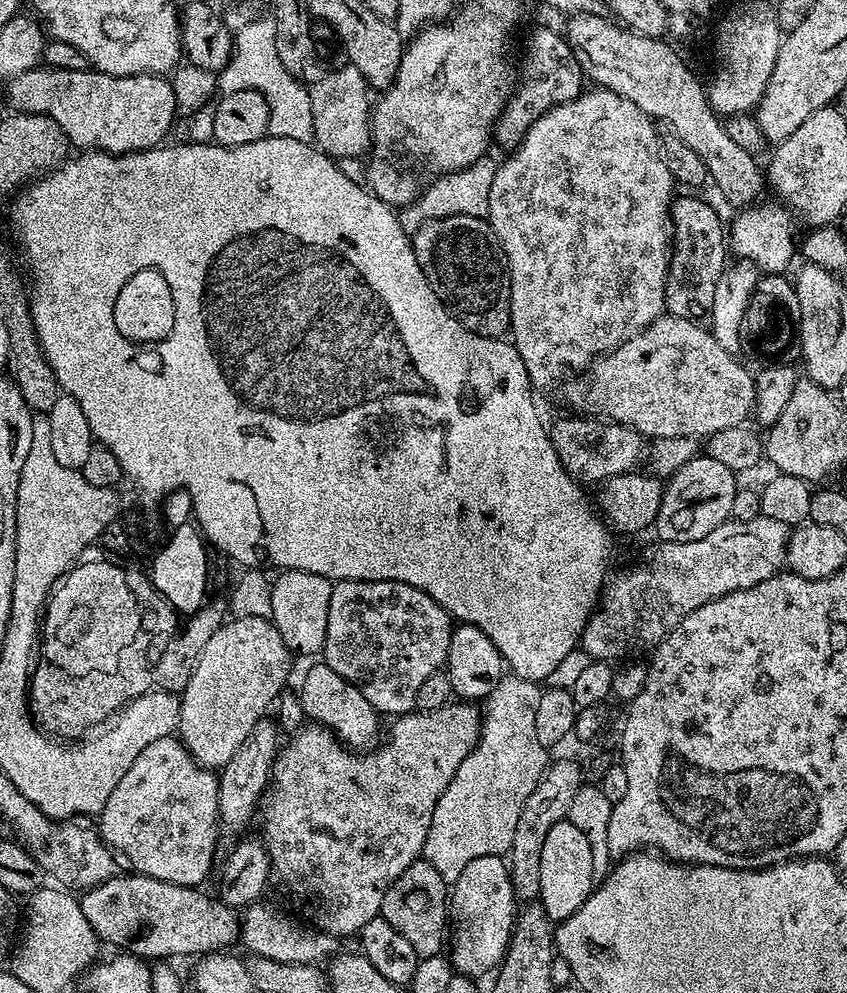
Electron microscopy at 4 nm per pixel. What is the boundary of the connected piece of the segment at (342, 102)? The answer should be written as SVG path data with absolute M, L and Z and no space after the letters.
M350 63L344 68L336 68L328 72L316 85L311 85L310 103L313 107L313 141L327 156L337 161L351 156L360 158L369 151L372 142L372 114L368 92L370 85L364 76Z

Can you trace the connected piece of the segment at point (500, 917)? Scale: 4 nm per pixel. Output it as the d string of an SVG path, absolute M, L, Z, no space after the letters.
M482 855L463 867L450 892L453 914L450 959L453 969L464 976L480 977L495 971L508 952L518 901L513 894L511 869L501 856Z

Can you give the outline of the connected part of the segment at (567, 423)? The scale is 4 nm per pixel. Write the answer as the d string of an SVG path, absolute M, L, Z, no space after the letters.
M572 418L576 420L556 420L547 429L548 436L558 450L562 466L581 485L599 485L623 472L631 472L636 464L645 459L646 440L639 432L625 424L614 424L603 418Z

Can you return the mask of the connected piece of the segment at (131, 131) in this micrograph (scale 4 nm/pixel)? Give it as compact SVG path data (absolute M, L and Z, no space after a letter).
M37 66L12 77L6 88L15 111L54 118L76 150L119 154L159 148L169 139L172 123L178 120L171 79L160 74L111 76L95 70Z

